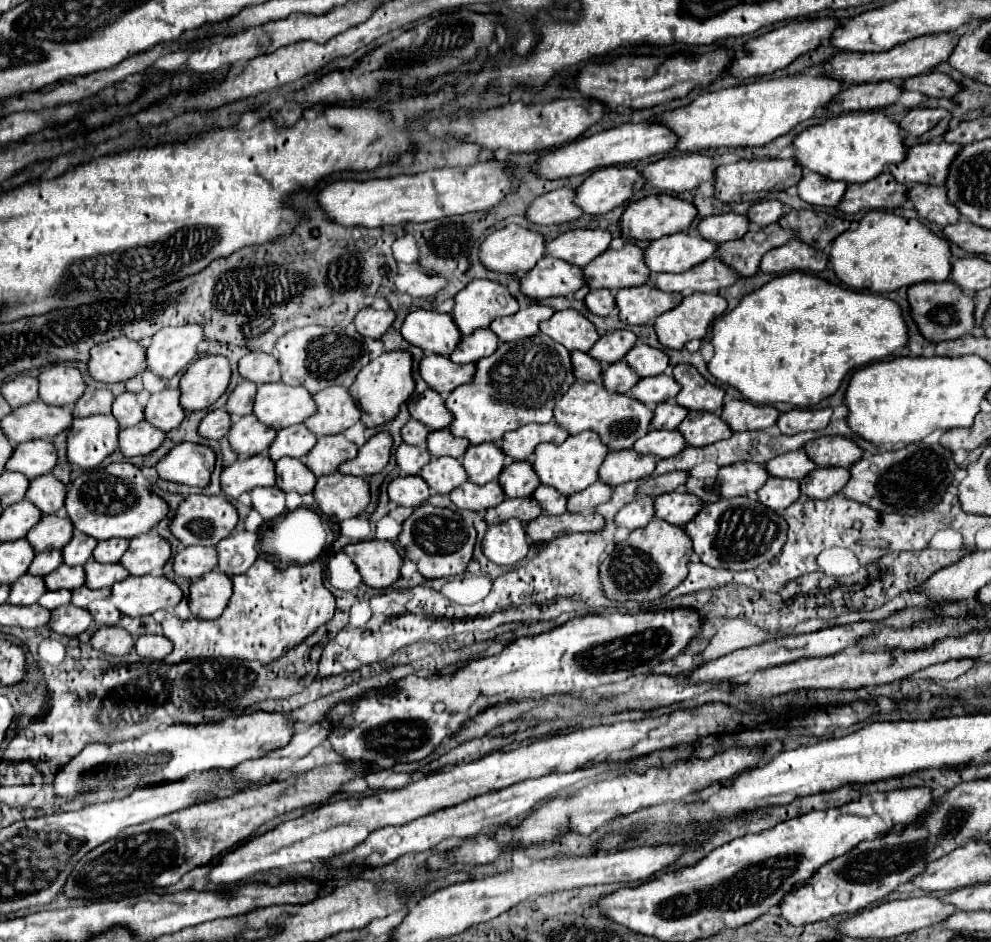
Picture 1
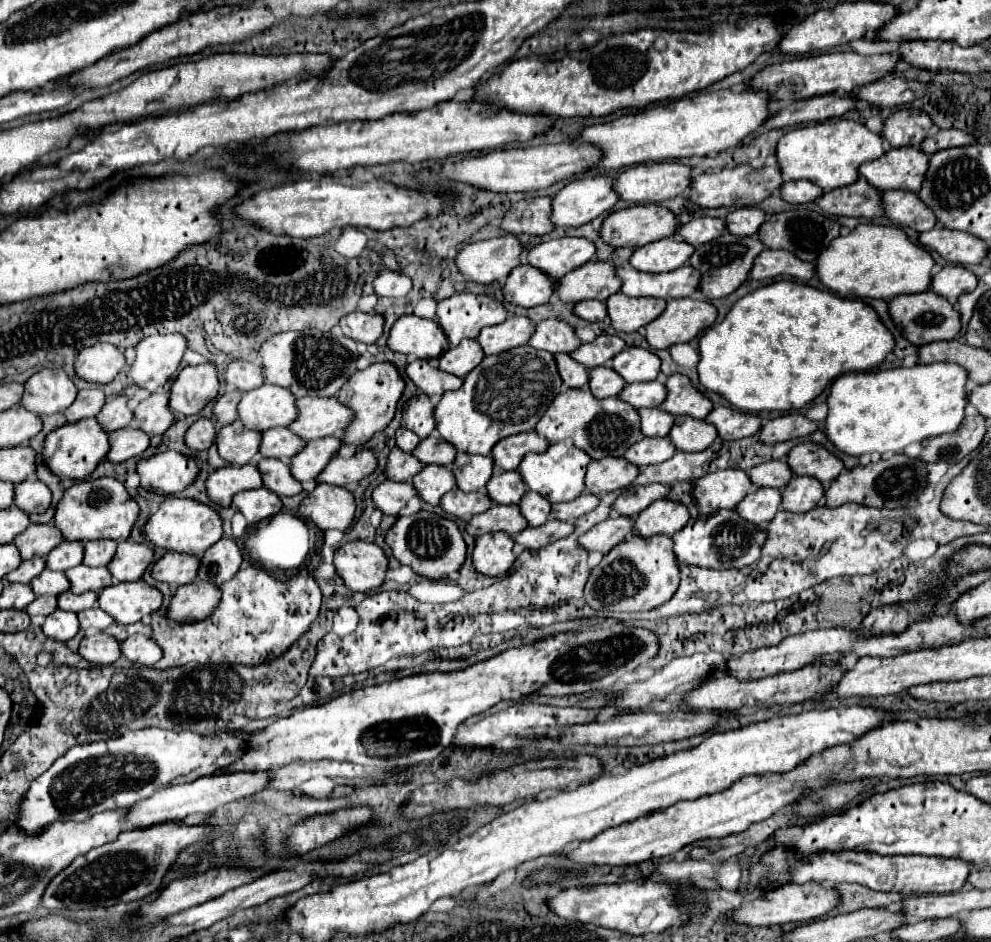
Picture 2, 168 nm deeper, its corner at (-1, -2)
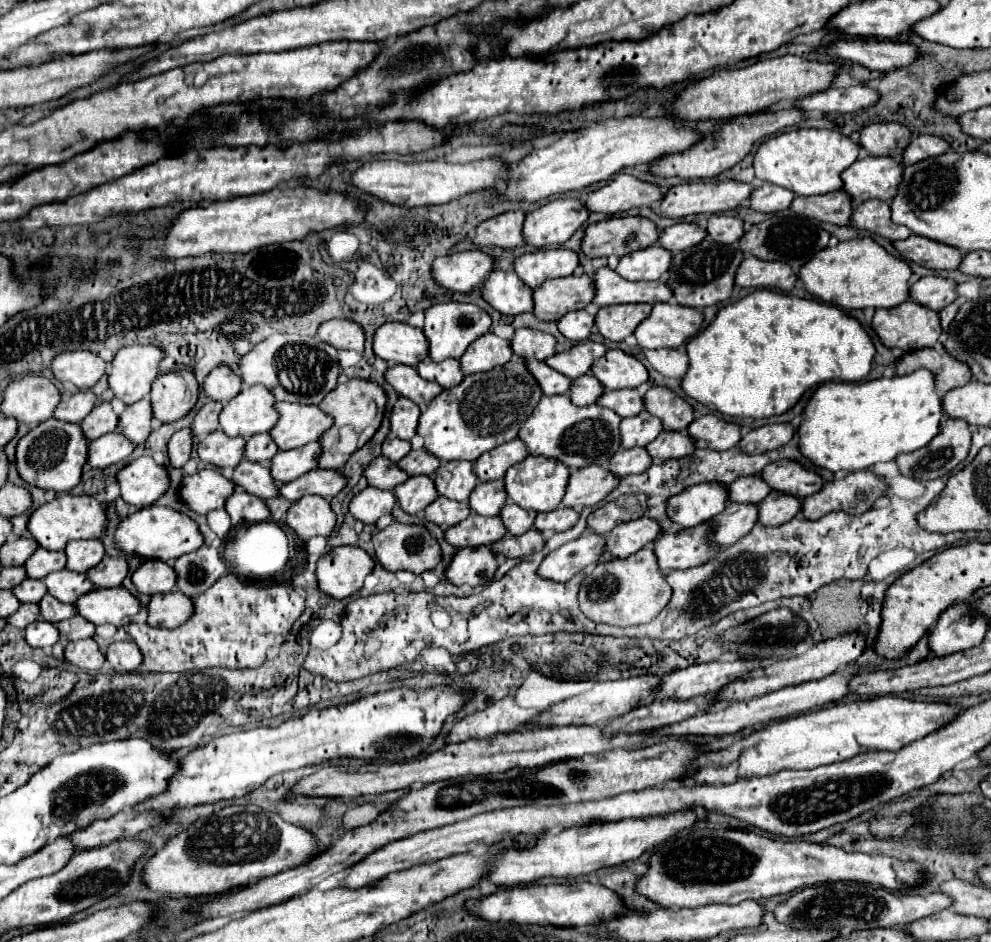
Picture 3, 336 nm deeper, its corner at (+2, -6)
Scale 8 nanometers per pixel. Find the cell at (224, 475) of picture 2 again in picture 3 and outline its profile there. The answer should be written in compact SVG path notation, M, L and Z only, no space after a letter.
M206 468L182 480L180 496L190 510L198 514L208 514L212 510L224 508L226 498L232 496L234 490L236 484L232 484L232 480L224 478L218 470Z

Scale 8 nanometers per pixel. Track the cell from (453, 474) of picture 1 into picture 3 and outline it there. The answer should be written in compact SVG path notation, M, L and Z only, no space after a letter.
M412 476L404 484L400 484L394 490L398 504L402 510L408 514L418 514L422 512L428 504L432 504L440 494L436 492L436 486L432 484L430 476Z

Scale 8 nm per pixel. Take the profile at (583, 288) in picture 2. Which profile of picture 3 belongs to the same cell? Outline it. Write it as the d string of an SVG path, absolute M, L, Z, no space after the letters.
M590 274L552 278L534 290L534 314L540 320L560 320L572 310L586 308L594 294Z

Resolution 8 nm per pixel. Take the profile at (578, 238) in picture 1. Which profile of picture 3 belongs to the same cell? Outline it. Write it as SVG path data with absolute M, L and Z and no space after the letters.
M546 248L516 258L514 270L532 290L558 276L570 276L578 268L578 254L568 248Z

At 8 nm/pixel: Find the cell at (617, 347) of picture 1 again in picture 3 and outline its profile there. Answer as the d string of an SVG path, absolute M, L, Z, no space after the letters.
M578 342L574 344L570 350L554 354L552 358L548 358L548 366L552 366L554 370L562 372L568 378L580 378L584 374L590 372L592 362L598 360L600 356L604 356L604 352L608 352L608 348L600 342Z

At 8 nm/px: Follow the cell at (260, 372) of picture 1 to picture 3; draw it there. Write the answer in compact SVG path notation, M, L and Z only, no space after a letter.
M218 366L216 370L212 370L212 372L206 376L204 392L206 392L206 396L210 396L212 400L220 400L222 404L226 404L228 400L232 400L234 396L238 396L238 394L242 392L240 374L236 374L236 372L230 370L228 366Z

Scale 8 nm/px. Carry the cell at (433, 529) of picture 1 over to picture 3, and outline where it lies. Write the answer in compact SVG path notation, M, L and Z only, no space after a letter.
M392 522L388 528L384 528L384 530L380 530L372 536L372 544L374 544L374 550L376 550L378 562L386 570L392 570L392 572L408 570L408 572L420 576L422 572L432 570L442 560L442 548L424 524Z

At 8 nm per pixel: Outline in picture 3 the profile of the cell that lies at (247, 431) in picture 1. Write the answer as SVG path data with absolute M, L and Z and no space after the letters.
M216 430L198 444L198 454L204 462L218 468L236 468L244 458L244 444L242 436L230 438L226 432Z

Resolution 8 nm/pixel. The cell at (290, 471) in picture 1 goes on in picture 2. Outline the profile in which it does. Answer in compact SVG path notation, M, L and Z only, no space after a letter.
M261 458L257 462L257 470L261 472L263 486L267 486L277 496L295 496L303 490L303 486L291 476L291 470L285 462L275 458Z

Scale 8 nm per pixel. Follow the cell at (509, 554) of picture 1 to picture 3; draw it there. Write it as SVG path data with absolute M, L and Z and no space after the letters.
M490 546L460 548L450 562L446 576L454 586L486 586L498 570L498 554Z

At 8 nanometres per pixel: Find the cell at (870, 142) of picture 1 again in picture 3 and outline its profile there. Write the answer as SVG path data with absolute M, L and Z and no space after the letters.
M800 128L764 140L754 158L754 170L756 178L788 188L796 196L814 196L840 190L844 186L840 174L858 160L860 150L862 146L842 132Z

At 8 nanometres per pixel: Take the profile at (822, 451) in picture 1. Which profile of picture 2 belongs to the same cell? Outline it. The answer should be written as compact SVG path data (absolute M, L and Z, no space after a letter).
M813 442L793 446L787 454L787 464L795 476L811 476L823 484L833 482L843 470L843 462L839 458Z

